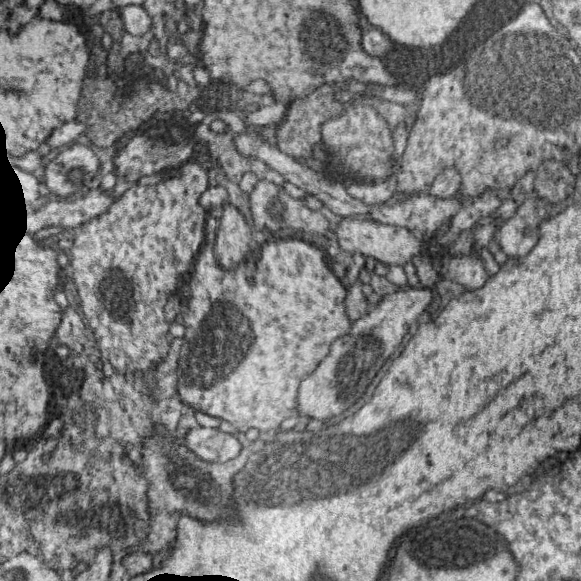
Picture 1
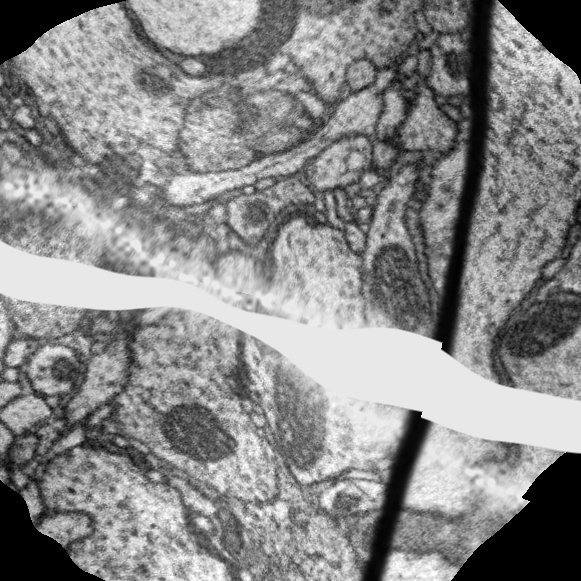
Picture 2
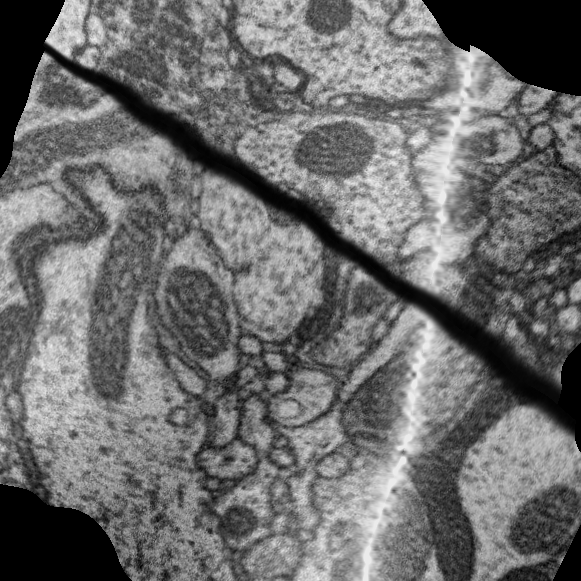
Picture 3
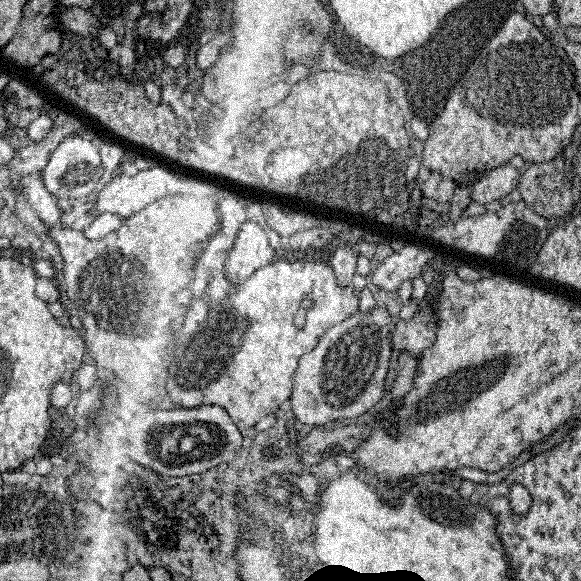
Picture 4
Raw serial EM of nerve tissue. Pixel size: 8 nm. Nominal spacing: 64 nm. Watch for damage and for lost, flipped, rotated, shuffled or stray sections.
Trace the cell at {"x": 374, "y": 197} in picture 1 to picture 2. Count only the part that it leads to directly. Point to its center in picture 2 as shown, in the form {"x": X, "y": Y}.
{"x": 314, "y": 106}

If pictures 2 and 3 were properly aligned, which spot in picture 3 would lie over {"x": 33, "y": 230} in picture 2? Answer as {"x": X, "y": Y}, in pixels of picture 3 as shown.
{"x": 571, "y": 204}

